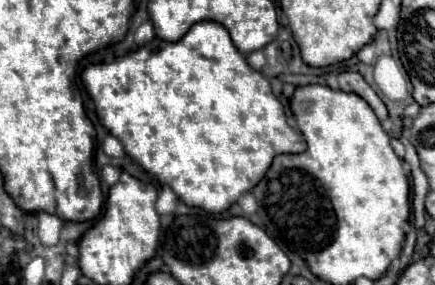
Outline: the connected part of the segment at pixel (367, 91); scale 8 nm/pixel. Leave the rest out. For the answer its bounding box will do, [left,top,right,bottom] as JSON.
[339,72,389,120]

